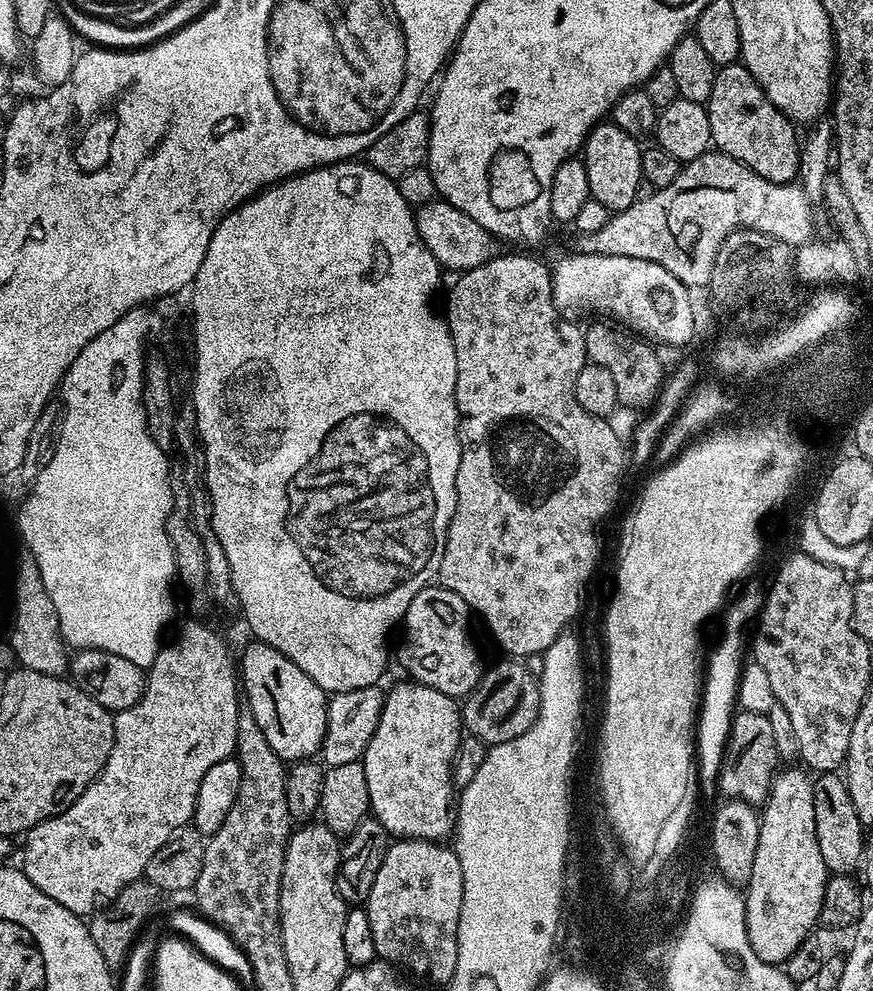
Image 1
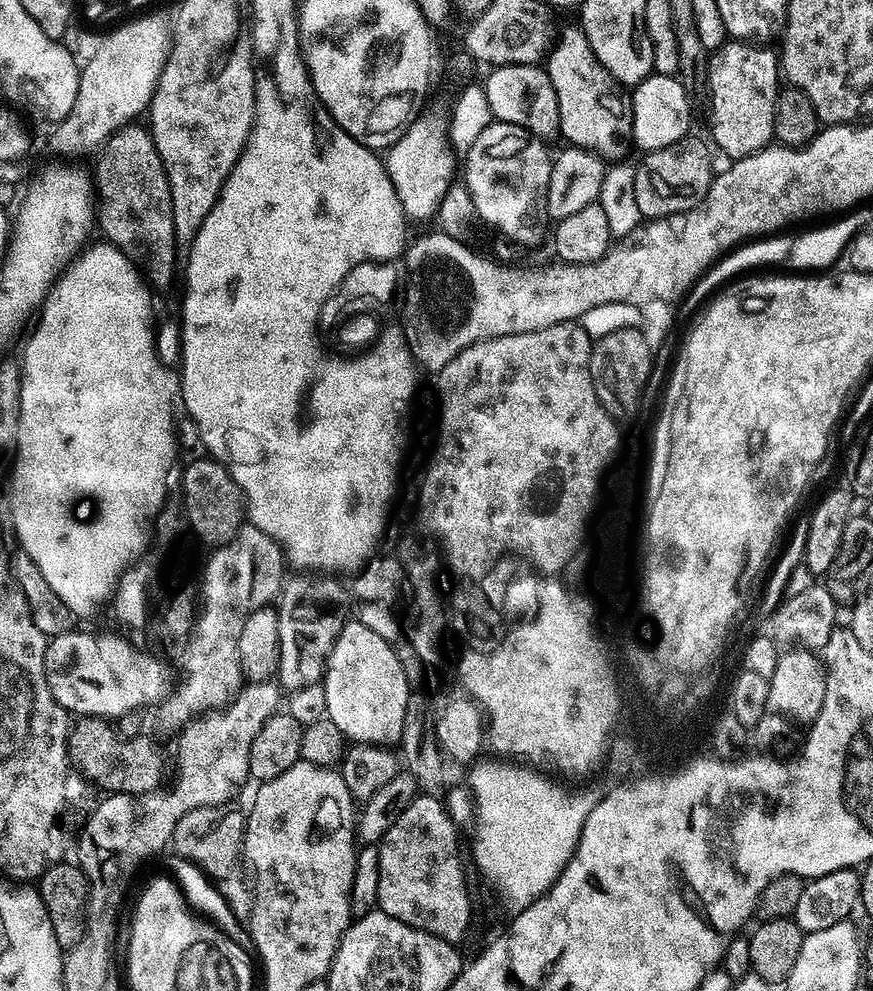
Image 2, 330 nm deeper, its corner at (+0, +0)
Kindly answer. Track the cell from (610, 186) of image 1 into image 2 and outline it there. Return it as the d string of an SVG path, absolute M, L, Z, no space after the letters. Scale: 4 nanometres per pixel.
M572 26L572 28L564 28L560 32L560 41L553 43L551 45L550 51L547 53L546 56L546 71L548 77L550 78L550 82L554 86L554 94L558 98L558 118L560 119L560 130L559 135L561 137L565 136L567 143L571 145L573 148L586 148L592 151L596 151L599 153L600 156L605 158L620 158L623 157L625 154L624 152L624 140L626 144L626 137L632 131L632 118L630 115L630 108L629 105L626 103L626 96L622 93L622 86L616 81L615 78L611 76L606 70L606 66L602 66L602 62L598 62L598 58L594 54L594 50L590 50L590 42L586 42L586 34L579 28L579 26Z

